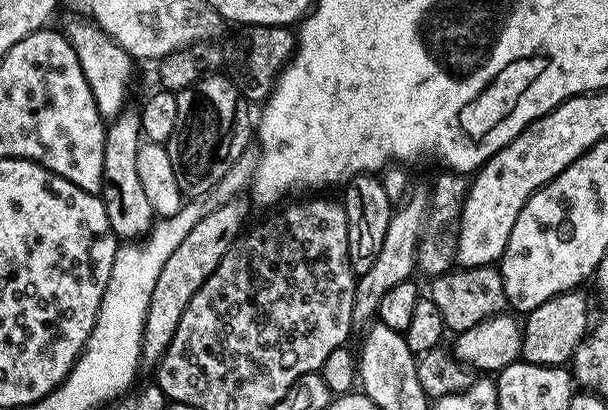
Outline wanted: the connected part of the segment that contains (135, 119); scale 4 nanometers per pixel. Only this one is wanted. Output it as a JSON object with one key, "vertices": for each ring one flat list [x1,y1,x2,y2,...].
{"vertices":[[138,111,120,112,106,125,106,130,103,179,106,187,111,187,115,192,104,191,101,199,105,214,109,214,109,226,115,231,116,237,123,242,135,242,151,231,152,223,156,219,153,206,149,206,149,197,141,186,141,177,137,175,137,150,143,131]]}

